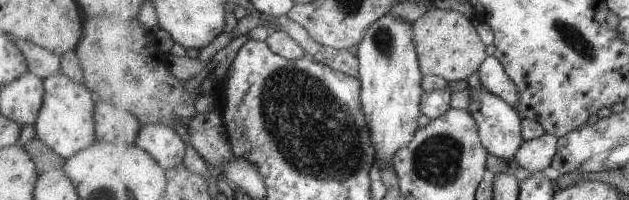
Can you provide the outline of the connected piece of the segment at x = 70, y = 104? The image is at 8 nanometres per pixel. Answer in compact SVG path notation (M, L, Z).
M64 73L50 74L42 80L44 95L38 112L34 129L36 137L61 158L69 158L77 151L90 147L95 143L94 96L84 83L74 82Z

